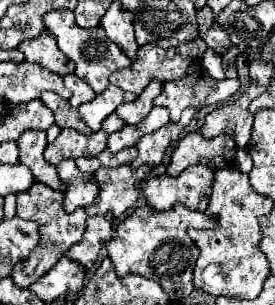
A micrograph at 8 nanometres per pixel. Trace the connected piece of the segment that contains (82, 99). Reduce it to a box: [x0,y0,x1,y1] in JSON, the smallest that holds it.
[64,73,96,107]

